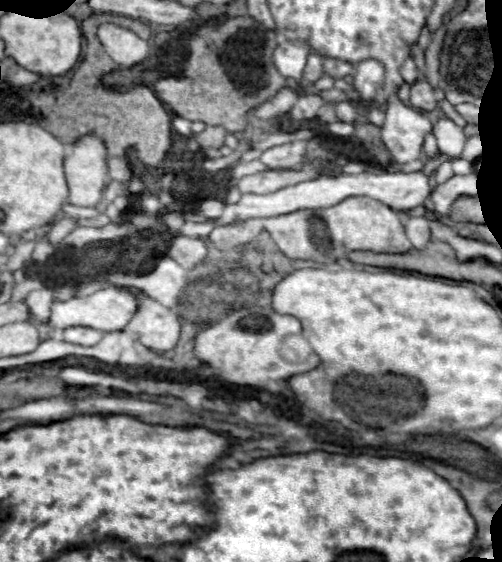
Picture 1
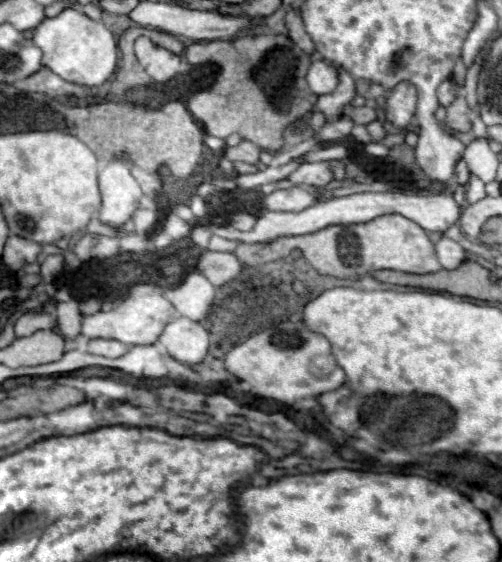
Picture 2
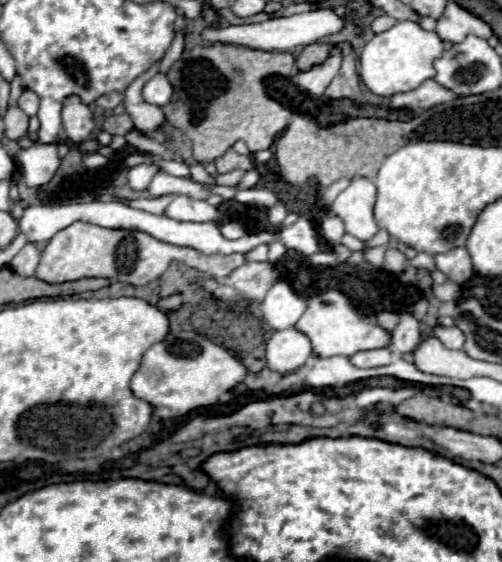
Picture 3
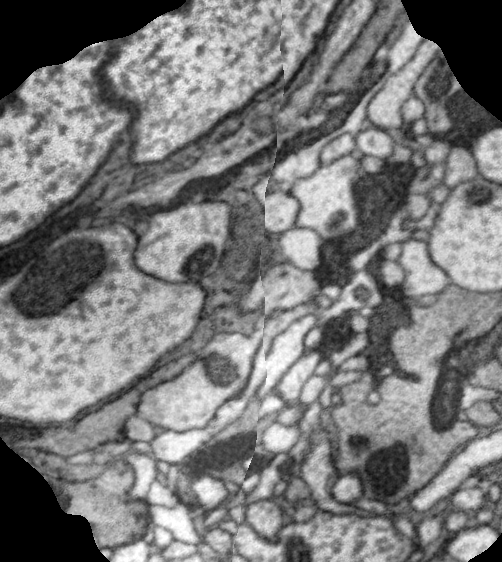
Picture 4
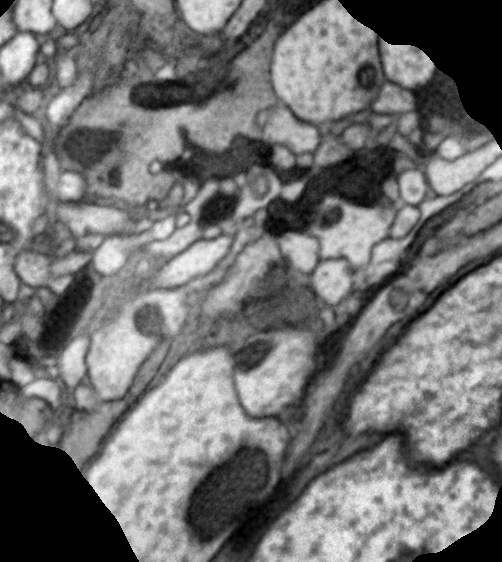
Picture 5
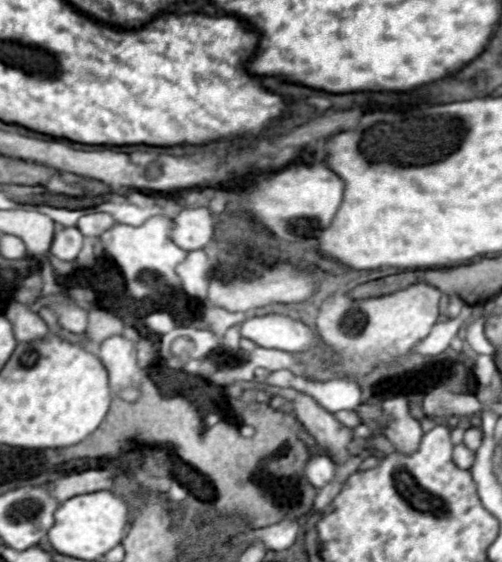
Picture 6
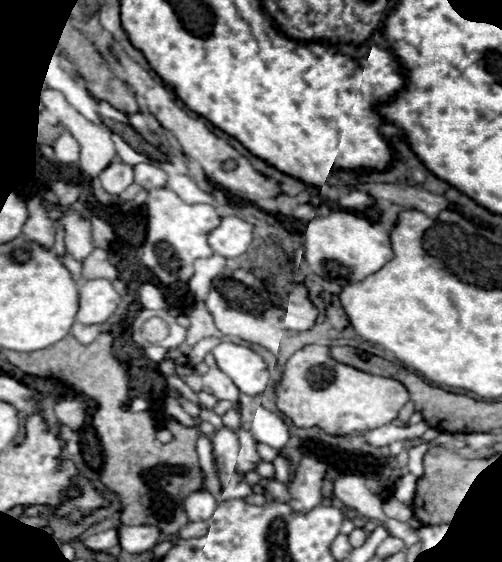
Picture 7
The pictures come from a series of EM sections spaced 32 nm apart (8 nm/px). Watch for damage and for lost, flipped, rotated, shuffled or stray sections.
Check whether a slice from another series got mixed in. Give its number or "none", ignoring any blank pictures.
none

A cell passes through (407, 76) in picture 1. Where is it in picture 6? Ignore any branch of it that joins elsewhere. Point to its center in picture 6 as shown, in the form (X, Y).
(461, 456)

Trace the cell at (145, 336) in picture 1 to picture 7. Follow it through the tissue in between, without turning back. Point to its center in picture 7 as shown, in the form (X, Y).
(233, 235)

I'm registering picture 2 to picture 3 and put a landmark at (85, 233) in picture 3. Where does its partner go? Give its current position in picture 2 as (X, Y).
(390, 223)

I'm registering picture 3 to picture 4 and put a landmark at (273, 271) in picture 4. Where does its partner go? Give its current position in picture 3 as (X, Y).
(245, 306)

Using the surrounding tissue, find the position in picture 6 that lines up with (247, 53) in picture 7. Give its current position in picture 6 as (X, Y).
(107, 67)

